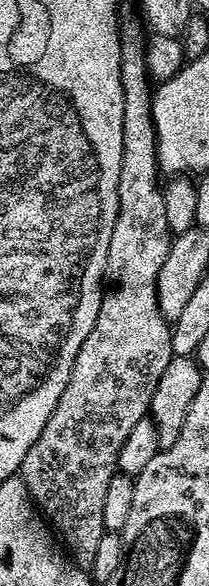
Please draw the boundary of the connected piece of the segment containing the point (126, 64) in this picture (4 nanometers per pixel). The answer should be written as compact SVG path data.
M124 19L119 29L119 40L123 44L121 86L125 98L123 165L119 179L119 213L117 222L113 222L113 238L109 238L101 310L97 314L97 322L89 338L81 342L81 350L69 374L65 394L61 394L37 442L29 446L29 454L25 454L25 462L21 469L23 481L35 507L49 521L50 527L65 545L71 559L80 566L90 566L97 555L97 546L105 531L105 494L109 491L109 482L117 475L116 465L119 462L121 446L125 446L129 430L133 430L133 426L137 426L137 422L141 422L141 418L148 415L153 390L157 390L157 382L161 382L161 374L165 374L165 366L169 366L173 355L172 325L164 320L157 306L157 274L161 274L161 266L165 266L173 233L169 230L169 222L165 222L165 198L155 145L155 127L151 121L153 84L149 79L145 35L143 36L137 21Z

